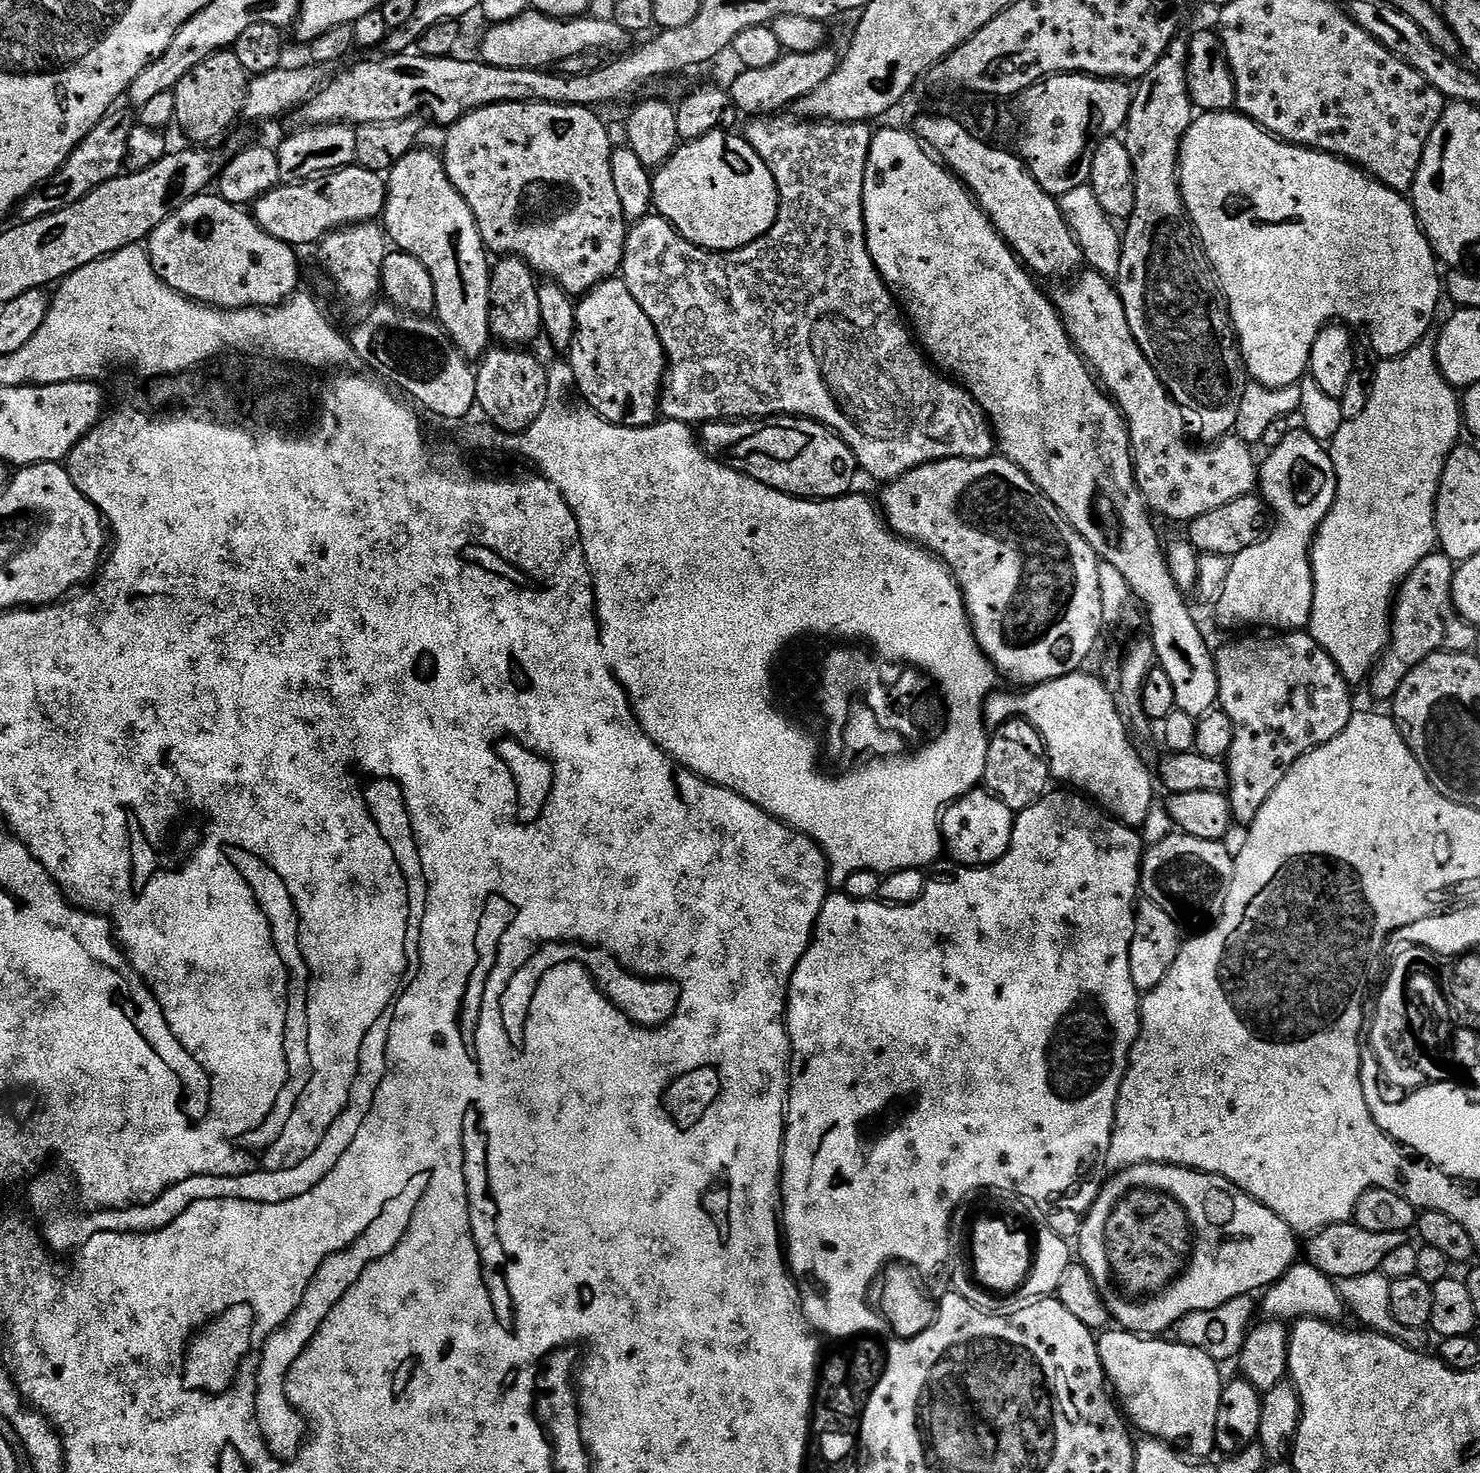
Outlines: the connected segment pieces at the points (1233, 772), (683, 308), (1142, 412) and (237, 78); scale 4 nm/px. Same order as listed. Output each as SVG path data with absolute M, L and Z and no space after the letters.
M1288 630L1283 634L1248 634L1245 636L1248 636L1245 640L1232 640L1229 644L1222 645L1220 649L1217 647L1214 652L1218 686L1220 687L1218 704L1226 714L1226 718L1230 718L1230 722L1234 722L1234 742L1226 757L1230 777L1226 795L1232 807L1235 823L1241 824L1241 826L1247 826L1254 822L1254 818L1258 814L1258 810L1262 810L1266 798L1270 798L1270 794L1274 794L1278 782L1282 782L1282 778L1286 778L1286 774L1292 769L1294 762L1298 762L1300 756L1305 756L1310 750L1338 738L1338 734L1342 734L1342 730L1346 730L1354 711L1354 705L1352 705L1353 689L1344 681L1344 675L1338 670L1334 658L1330 658L1330 654L1326 654L1326 650L1322 650L1322 646L1318 646L1318 642L1314 642L1314 638L1307 631Z
M752 118L742 129L748 144L766 162L778 186L780 209L771 230L762 238L750 242L745 248L733 252L708 252L691 244L674 225L659 214L649 214L635 221L628 229L622 279L634 294L634 302L646 310L646 318L654 326L668 357L666 379L660 394L660 412L664 420L677 420L689 426L703 426L717 420L740 422L745 418L770 416L798 416L825 424L843 438L856 455L856 463L868 476L879 482L897 480L912 468L932 464L936 460L981 460L994 452L994 433L991 424L978 402L959 383L945 378L918 347L906 317L892 291L885 286L868 253L868 239L864 233L864 179L866 162L872 145L873 129L867 123L838 124L827 120L802 120L799 118Z
M1091 270L1081 271L1068 283L1072 282L1073 284L1058 289L1056 296L1054 295L1056 311L1060 313L1066 334L1072 339L1104 391L1115 400L1128 423L1132 464L1136 467L1136 484L1149 509L1157 517L1191 522L1202 514L1210 514L1210 510L1218 510L1218 506L1226 506L1226 502L1253 495L1258 488L1258 460L1252 457L1253 449L1235 434L1229 434L1207 446L1200 446L1204 448L1195 448L1188 441L1188 436L1184 433L1185 417L1182 410L1158 378L1154 366L1150 366L1146 354L1142 354L1134 338L1134 330L1130 330L1130 322L1126 322L1126 310L1122 306L1120 291L1115 283L1102 273Z
M232 50L215 52L213 56L194 66L194 70L190 70L190 74L186 74L186 78L182 78L182 82L178 82L174 90L174 110L176 111L174 124L175 127L178 126L184 131L184 136L188 139L185 141L196 146L211 145L211 140L218 139L236 119L239 121L244 110L249 83L248 71L242 66L242 62L238 62L235 51Z

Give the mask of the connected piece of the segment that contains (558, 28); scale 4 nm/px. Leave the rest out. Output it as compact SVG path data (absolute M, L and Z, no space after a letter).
M535 10L523 12L510 22L491 25L480 44L479 59L499 68L542 68L551 69L561 60L574 58L574 54L607 50L620 54L629 47L630 33L622 30L611 18L599 20L593 14L585 14L571 20L556 20Z

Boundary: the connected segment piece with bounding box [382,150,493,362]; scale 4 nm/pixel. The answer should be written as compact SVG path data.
M420 151L407 152L387 173L388 200L384 203L382 227L387 239L399 251L418 258L418 262L430 270L430 278L434 278L435 319L447 330L448 336L456 343L456 349L469 361L476 362L488 351L493 339L490 330L490 253L484 247L478 222L466 198L462 198L450 182L443 159L437 153L435 156L432 152Z

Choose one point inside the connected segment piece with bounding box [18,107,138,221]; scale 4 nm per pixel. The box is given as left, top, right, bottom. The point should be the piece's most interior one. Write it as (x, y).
(100, 157)

